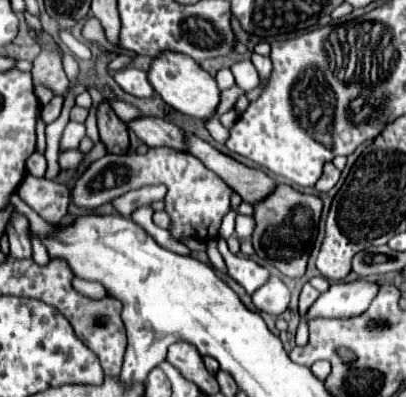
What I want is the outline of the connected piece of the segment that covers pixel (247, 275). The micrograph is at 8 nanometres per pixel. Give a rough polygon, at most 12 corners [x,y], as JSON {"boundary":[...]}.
{"boundary":[[223,238],[219,252],[229,276],[253,294],[269,278],[255,260],[229,252]]}

